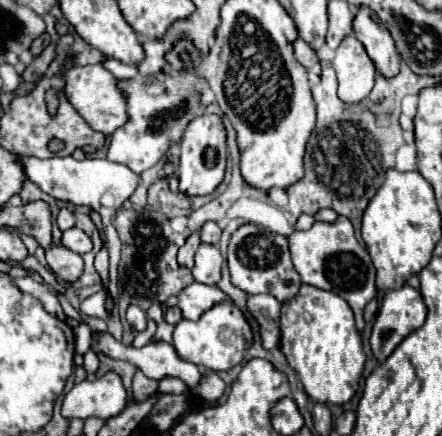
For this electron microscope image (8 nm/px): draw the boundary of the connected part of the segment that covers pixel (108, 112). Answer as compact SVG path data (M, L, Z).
M86 65L86 67L66 67L62 71L64 79L64 97L72 107L80 113L80 117L94 129L100 131L102 135L110 135L114 129L124 125L126 121L126 101L124 93L116 87L116 79L110 71L106 71L102 65Z

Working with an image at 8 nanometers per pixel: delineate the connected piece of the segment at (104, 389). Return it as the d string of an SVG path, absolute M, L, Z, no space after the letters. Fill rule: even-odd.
M106 373L96 381L76 383L62 403L64 419L110 419L118 415L126 405L126 391L116 373Z

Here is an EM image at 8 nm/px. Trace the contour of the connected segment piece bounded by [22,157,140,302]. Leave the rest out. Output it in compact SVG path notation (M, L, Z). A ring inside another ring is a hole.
M22 157L24 173L30 181L34 181L44 193L52 195L58 201L70 201L74 205L86 205L102 215L104 231L108 237L109 251L109 295L114 302L119 299L118 291L118 261L120 261L120 239L116 229L112 227L114 213L122 207L126 199L136 191L140 175L132 173L128 167L120 163L112 163L108 159L84 159L76 161L74 157L52 157L52 159L38 159L38 157Z

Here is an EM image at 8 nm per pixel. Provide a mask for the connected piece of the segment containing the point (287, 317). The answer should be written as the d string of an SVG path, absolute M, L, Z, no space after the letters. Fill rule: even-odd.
M302 285L294 299L282 303L280 351L290 367L294 363L292 369L298 373L304 391L316 403L344 405L356 395L366 363L362 337L358 335L352 309L336 293Z

